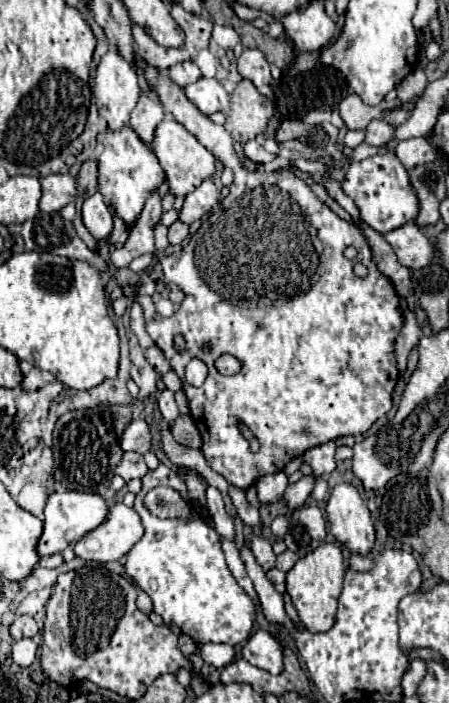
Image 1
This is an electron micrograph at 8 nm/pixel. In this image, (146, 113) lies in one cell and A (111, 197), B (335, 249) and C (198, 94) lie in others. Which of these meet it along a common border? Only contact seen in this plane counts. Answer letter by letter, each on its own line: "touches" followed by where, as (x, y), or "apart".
A: touches (138, 134)
B: touches (159, 102)
C: apart

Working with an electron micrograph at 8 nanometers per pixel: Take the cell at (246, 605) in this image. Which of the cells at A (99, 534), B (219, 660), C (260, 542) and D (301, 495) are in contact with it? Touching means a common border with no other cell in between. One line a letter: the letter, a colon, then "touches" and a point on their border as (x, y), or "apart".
A: touches (141, 535)
B: touches (218, 642)
C: apart
D: apart

